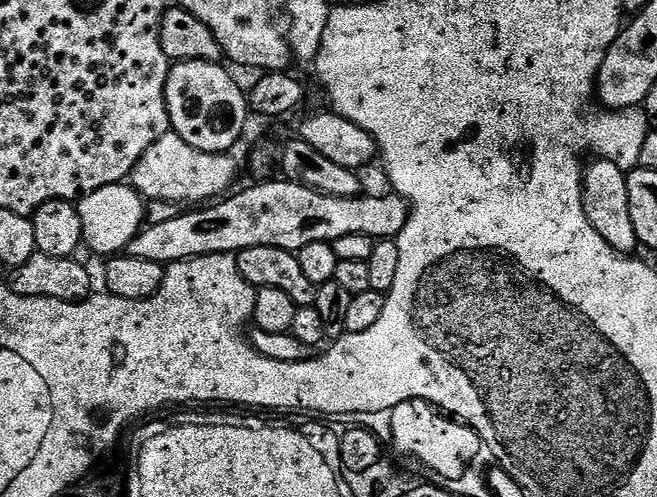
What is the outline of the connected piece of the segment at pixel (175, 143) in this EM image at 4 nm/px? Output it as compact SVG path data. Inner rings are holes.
M169 130L137 162L132 170L130 183L145 201L165 200L183 206L196 206L201 202L212 202L223 197L233 187L231 184L236 180L234 157L235 155L226 152L194 150L194 146L182 142L180 136Z

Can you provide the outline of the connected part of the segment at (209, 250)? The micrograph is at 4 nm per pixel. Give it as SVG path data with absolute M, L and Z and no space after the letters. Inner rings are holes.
M283 178L268 180L265 184L256 184L253 188L235 192L225 195L219 202L212 202L195 210L184 210L170 222L148 224L134 238L127 255L167 266L176 264L179 260L197 260L200 256L227 256L242 250L250 250L250 246L278 246L278 250L297 253L302 250L302 246L310 246L310 242L331 242L338 238L346 238L346 234L395 238L406 226L410 213L408 201L395 194L387 194L388 196L361 194L350 198L338 198L307 188L305 184L291 184Z

